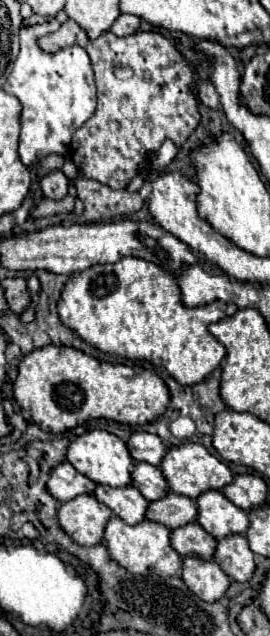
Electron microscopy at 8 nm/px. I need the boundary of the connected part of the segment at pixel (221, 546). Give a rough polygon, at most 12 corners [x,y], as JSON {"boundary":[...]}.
{"boundary":[[240,534],[218,540],[214,562],[236,582],[254,574],[254,552]]}

